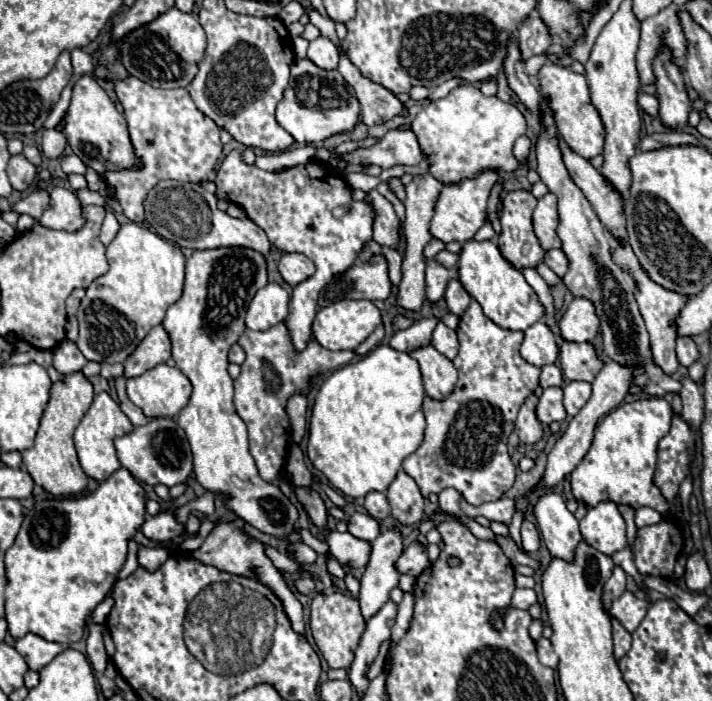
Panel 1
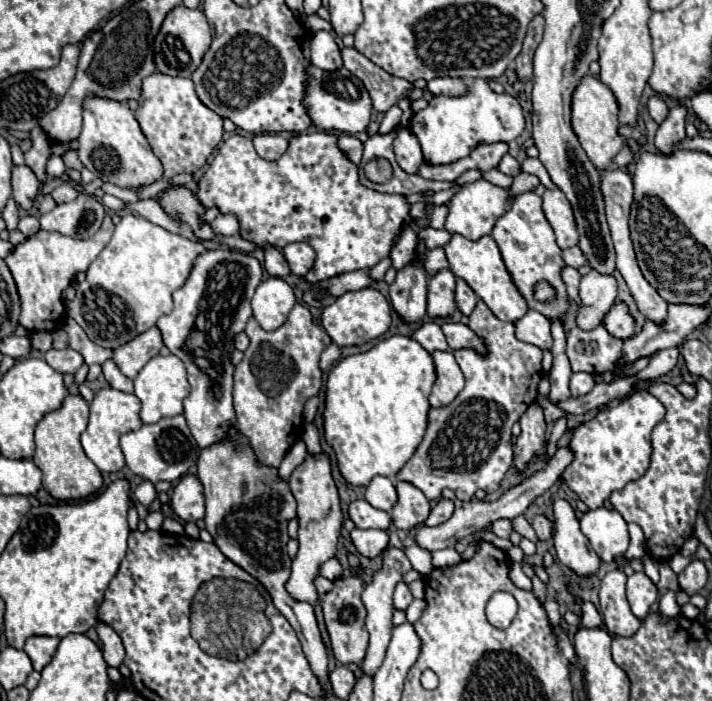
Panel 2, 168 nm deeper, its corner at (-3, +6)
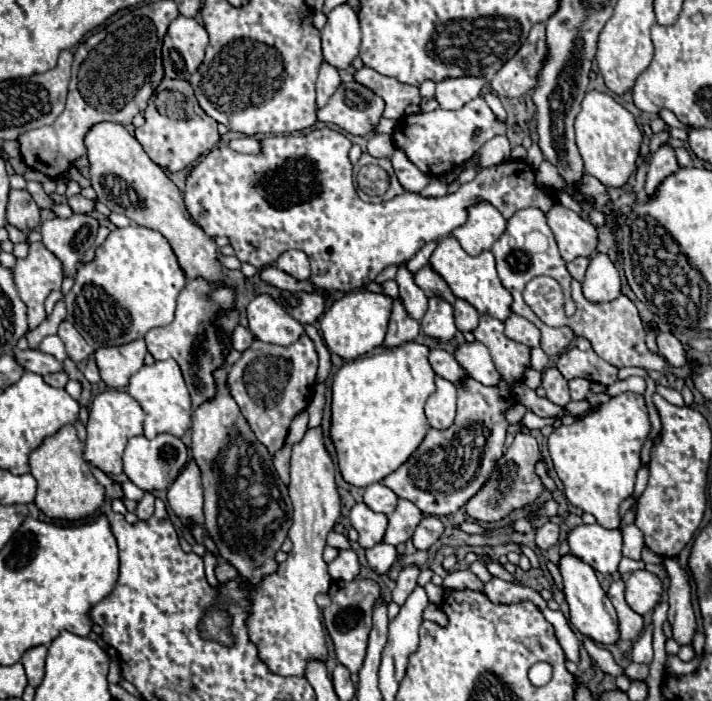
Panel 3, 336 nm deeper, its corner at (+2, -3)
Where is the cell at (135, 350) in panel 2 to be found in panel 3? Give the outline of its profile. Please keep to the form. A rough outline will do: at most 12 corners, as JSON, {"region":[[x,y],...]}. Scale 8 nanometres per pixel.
{"region":[[144,339],[96,351],[102,381],[126,389],[144,365]]}

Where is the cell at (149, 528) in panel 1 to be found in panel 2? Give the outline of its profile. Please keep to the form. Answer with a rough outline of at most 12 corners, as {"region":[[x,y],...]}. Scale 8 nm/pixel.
{"region":[[185,474],[173,488],[171,510],[181,522],[205,516],[203,484]]}

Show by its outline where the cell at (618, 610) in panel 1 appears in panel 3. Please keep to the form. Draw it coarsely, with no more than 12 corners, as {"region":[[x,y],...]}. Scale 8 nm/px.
{"region":[[650,571],[626,579],[626,603],[638,615],[654,611],[662,583]]}

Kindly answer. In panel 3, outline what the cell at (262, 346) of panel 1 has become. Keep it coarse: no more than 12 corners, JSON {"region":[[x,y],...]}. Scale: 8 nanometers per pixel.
{"region":[[254,339],[230,395],[270,455],[308,407],[314,341]]}

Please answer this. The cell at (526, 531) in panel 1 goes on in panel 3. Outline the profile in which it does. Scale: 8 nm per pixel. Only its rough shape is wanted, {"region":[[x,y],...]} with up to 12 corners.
{"region":[[546,521],[536,529],[536,545],[546,551],[560,541],[560,527]]}

